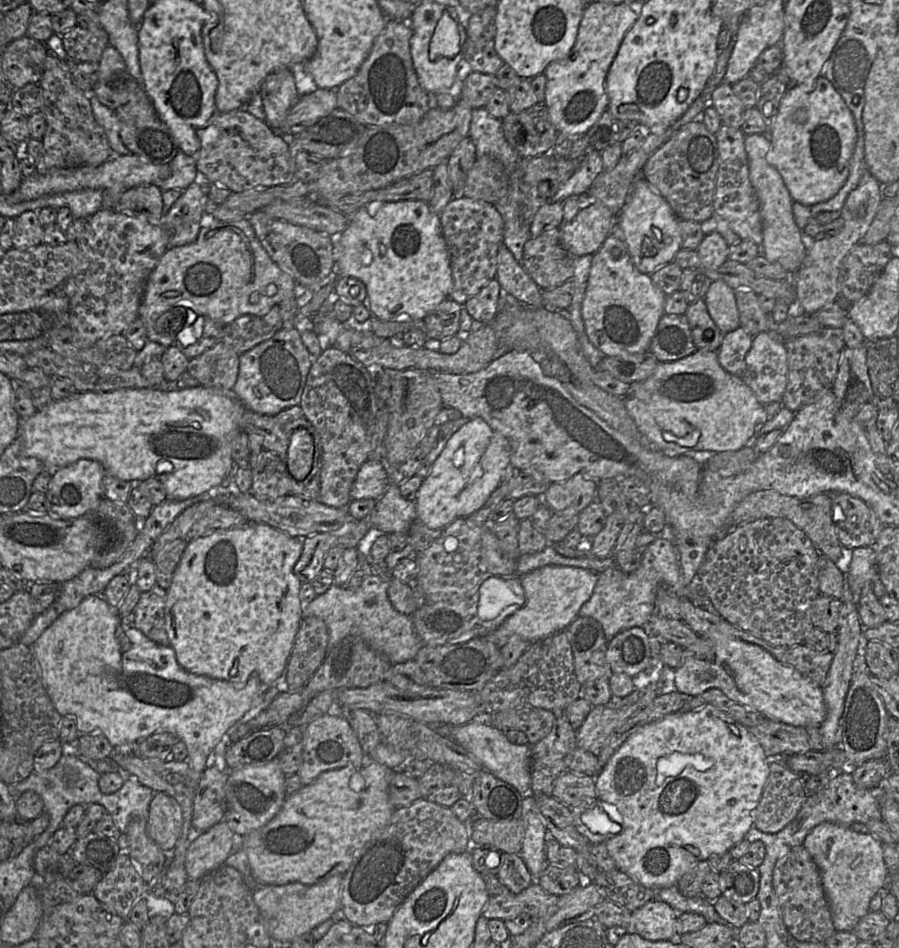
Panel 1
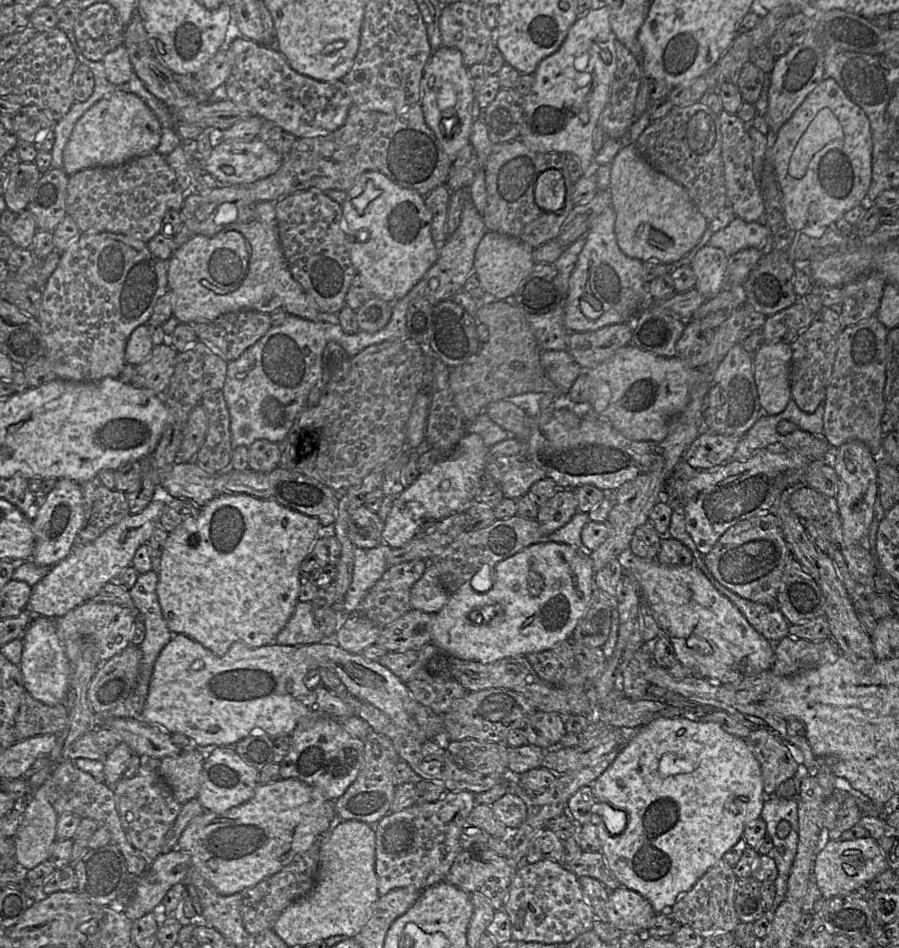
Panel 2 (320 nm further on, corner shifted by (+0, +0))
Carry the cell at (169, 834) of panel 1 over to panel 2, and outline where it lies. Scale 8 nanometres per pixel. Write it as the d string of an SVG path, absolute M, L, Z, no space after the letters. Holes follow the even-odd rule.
M280 778L277 781L268 784L258 784L255 788L255 793L250 800L238 806L232 807L222 813L215 813L205 810L202 814L195 817L187 825L179 837L177 849L185 851L190 855L193 868L195 868L208 881L208 883L216 889L217 892L224 896L230 896L234 893L242 892L245 889L253 887L265 878L279 872L285 866L290 864L297 855L307 851L318 839L318 837L326 834L332 828L332 822L334 819L339 819L336 817L334 802L335 801L328 801L318 788L308 785L296 778Z

